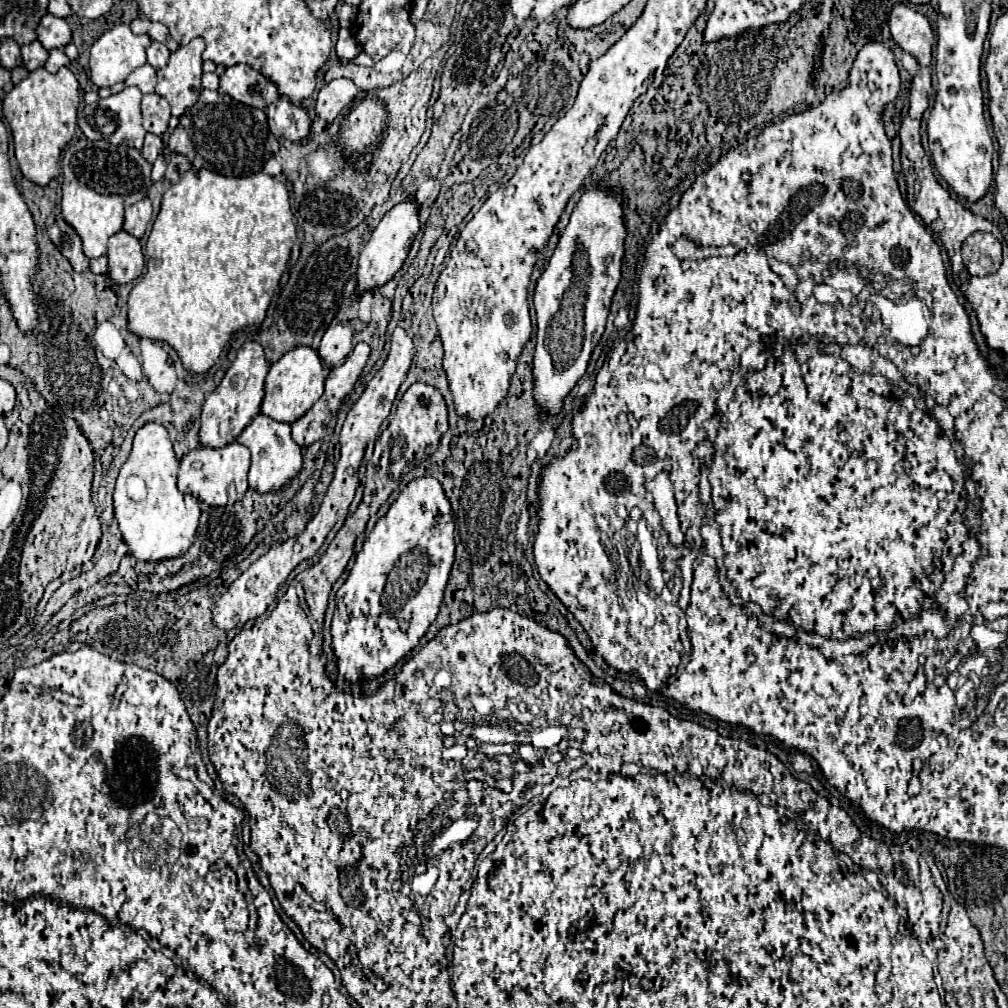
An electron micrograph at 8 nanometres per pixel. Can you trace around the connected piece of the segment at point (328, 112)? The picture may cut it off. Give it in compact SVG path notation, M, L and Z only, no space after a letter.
M348 78L334 79L326 84L316 100L316 116L324 118L328 124L340 114L340 110L353 102L357 87Z

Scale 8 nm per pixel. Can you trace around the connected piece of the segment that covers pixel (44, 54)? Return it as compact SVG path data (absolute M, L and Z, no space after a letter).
M34 40L22 48L22 60L24 60L24 66L32 72L44 66L44 62L48 60L48 50L44 50L44 46L38 40Z

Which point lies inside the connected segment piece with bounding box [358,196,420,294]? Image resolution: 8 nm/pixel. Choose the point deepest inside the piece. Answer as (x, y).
(385, 252)

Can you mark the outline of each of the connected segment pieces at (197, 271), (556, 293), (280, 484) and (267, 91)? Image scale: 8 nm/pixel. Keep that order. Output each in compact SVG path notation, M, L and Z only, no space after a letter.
M206 168L200 172L188 170L178 184L164 192L162 208L146 242L146 274L138 278L128 296L128 330L140 338L168 342L188 372L208 372L236 330L262 324L290 260L294 240L296 226L284 182L264 172L248 178L228 178Z
M590 186L576 204L548 268L538 278L534 290L538 332L532 376L534 402L548 416L556 416L562 410L564 398L584 376L592 350L604 332L610 302L620 282L626 238L622 216L622 196L608 194L600 186Z
M258 414L254 418L254 422L242 430L242 434L236 438L236 442L244 444L252 454L248 484L250 484L250 488L254 488L260 494L284 490L292 482L292 478L296 478L298 472L302 470L302 448L292 440L290 424L276 422L264 414Z
M236 64L226 68L226 72L220 76L220 94L228 94L234 100L254 106L254 108L266 108L274 100L278 100L276 84L258 70L252 70L248 64Z

